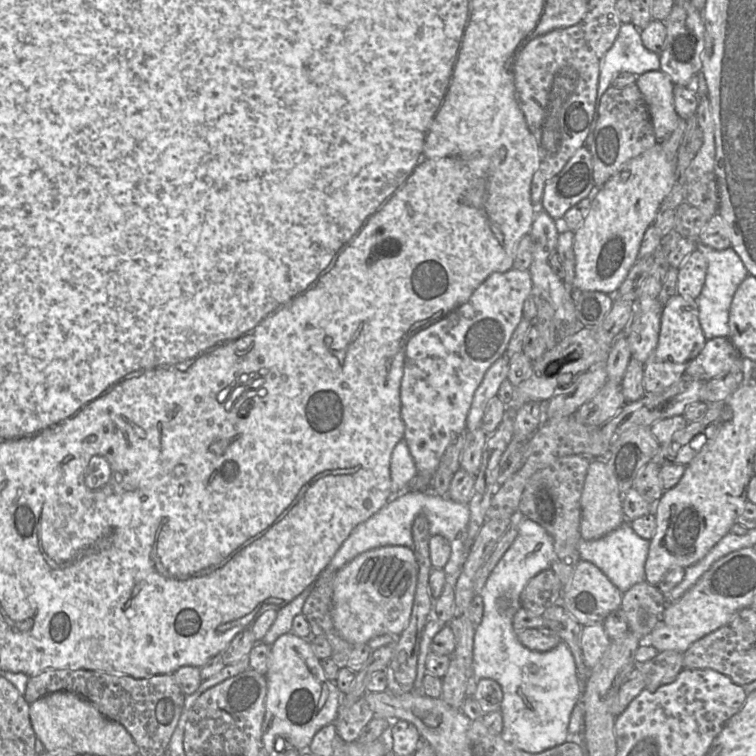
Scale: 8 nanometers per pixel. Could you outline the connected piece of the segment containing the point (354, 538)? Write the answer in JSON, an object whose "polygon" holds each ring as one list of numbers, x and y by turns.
{"polygon":[[404,489,401,493,395,493,395,496,376,513,356,525,341,543,325,569,338,571,361,553,379,547,404,546,413,549,412,524,418,515,424,515,428,519,430,536,442,535,449,541,451,555,443,570,448,578,458,578,471,547,468,539,470,521,468,504,455,502,447,496,431,491,412,489]]}

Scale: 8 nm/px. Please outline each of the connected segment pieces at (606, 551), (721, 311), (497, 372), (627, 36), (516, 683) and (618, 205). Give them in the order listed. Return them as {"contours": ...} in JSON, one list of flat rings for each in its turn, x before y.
{"contours":[[[625,522,598,540,584,540,582,538,578,544,578,550,581,560,595,564,624,594,633,585,645,581,645,563,649,545,650,540,638,536,629,522]],[[701,242,697,244,707,261,707,273,702,291,697,298,699,322,707,340,714,337,729,337,729,312,733,297,740,284,749,275,739,255,731,247,715,250]],[[504,354,486,371,481,384,476,389,471,408,466,419,466,431,480,427,485,409,497,397,501,383,507,379,510,358]],[[622,23,613,46,600,61,597,106,619,72,627,71,639,76,656,70,660,70,660,55,644,46,639,28,632,23]],[[518,516,517,528,517,537,480,592,484,613,474,637,472,674,478,679,493,679,502,688,503,739,526,752,540,753,567,742,571,713,580,702,580,681,565,642,550,651,533,651,519,641,513,627,521,593,534,576,551,568,555,556,553,538,541,525]],[[657,142,643,154,624,163,602,186,596,188,591,197,591,206,582,224,574,231,573,251,575,255,576,292,599,291,614,295,639,259,639,250,645,231,654,224,657,213,674,183,675,159,667,157]]]}

